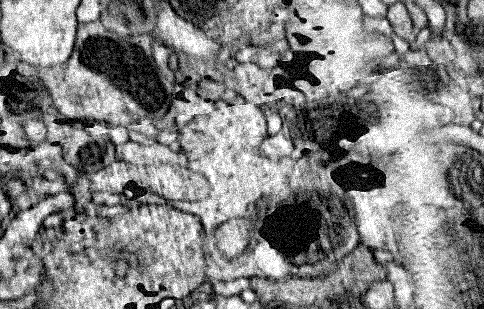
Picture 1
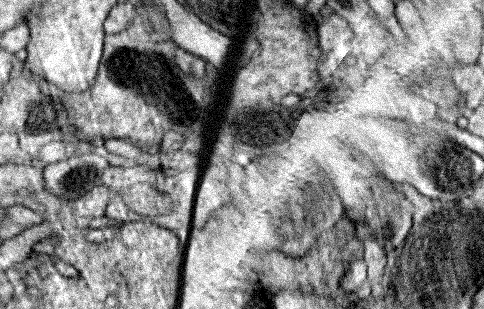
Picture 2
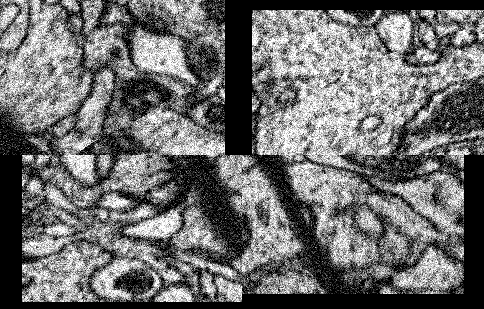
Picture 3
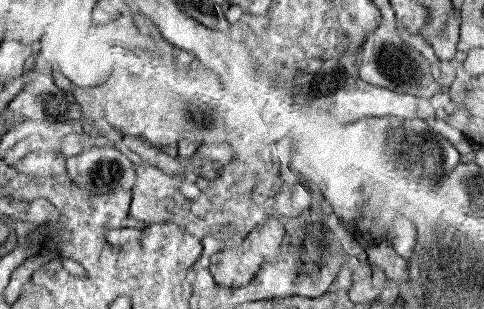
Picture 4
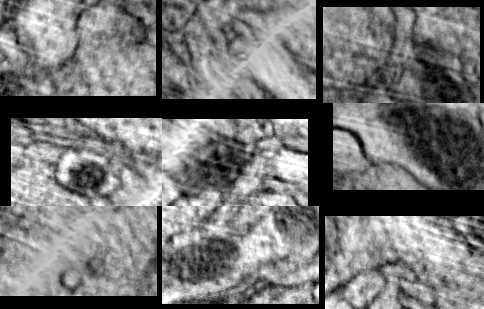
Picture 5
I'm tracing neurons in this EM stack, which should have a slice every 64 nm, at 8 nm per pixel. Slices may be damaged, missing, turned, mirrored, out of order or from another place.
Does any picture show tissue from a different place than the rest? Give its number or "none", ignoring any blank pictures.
none

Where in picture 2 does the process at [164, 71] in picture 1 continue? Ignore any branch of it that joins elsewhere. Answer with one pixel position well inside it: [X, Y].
[184, 60]

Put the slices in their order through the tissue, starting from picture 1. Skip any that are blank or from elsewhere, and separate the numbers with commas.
1, 2, 4, 5, 3

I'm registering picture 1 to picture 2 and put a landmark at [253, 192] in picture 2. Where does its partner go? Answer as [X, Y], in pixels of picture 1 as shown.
[293, 183]

